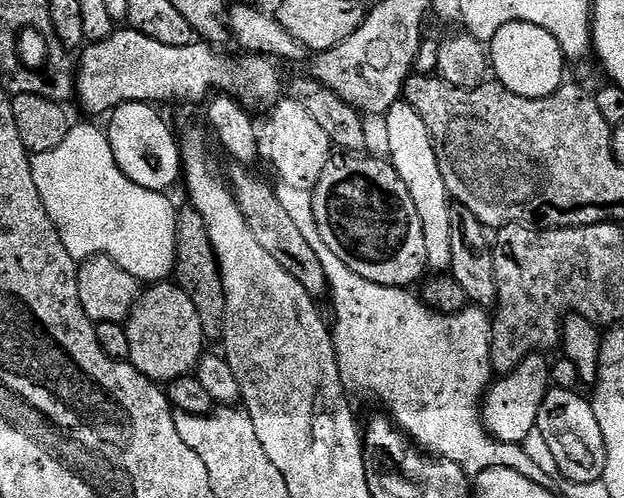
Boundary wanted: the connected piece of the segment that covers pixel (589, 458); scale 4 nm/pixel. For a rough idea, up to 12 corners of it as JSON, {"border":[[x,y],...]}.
{"border":[[549,389],[540,429],[565,477],[603,479],[600,415],[575,389]]}

